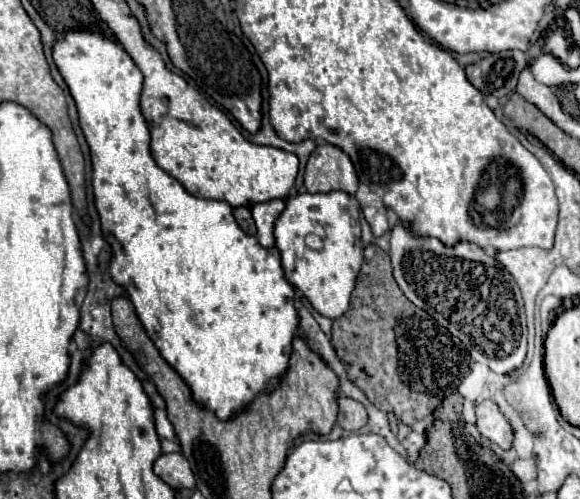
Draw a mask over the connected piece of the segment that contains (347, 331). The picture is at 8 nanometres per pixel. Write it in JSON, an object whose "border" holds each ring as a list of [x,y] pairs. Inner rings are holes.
{"border":[[[372,243],[364,249],[364,261],[362,261],[362,269],[356,277],[356,285],[354,285],[352,299],[350,299],[350,309],[340,319],[336,319],[332,325],[332,345],[336,351],[344,351],[342,361],[348,367],[346,369],[348,379],[356,387],[360,387],[364,391],[364,395],[376,407],[380,407],[382,411],[392,411],[396,415],[398,423],[404,423],[410,427],[416,421],[422,421],[424,417],[428,417],[436,409],[436,405],[442,401],[446,389],[448,387],[450,387],[450,391],[454,389],[454,381],[456,381],[456,385],[460,383],[460,379],[468,371],[468,361],[470,361],[470,355],[468,353],[464,355],[462,341],[454,339],[442,325],[438,325],[434,319],[430,319],[430,315],[426,315],[426,311],[414,307],[414,303],[410,303],[406,299],[406,295],[398,289],[398,285],[394,283],[392,271],[390,271],[390,257],[376,243]],[[400,353],[406,353],[406,381],[398,373]]]}

